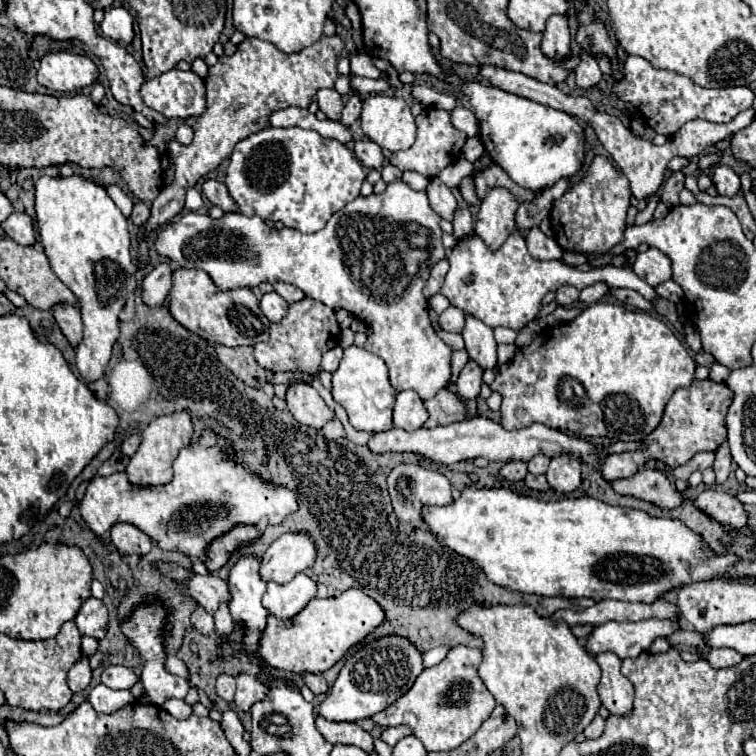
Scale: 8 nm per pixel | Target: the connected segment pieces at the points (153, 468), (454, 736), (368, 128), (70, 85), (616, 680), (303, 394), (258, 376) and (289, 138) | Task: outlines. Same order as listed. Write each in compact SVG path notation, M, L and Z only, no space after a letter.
M177 412L171 416L159 416L155 418L141 434L141 446L139 450L131 456L129 466L127 466L127 478L131 484L135 486L159 486L159 484L169 484L173 478L173 462L177 458L177 454L181 452L181 448L185 448L191 440L193 434L193 422L189 418L189 414L185 412Z
M455 646L443 662L421 672L413 688L397 702L389 704L381 714L371 720L383 728L405 724L423 742L425 750L455 750L469 740L497 706L493 694L485 688L477 674L481 650L469 646Z
M375 94L363 102L361 128L383 150L407 150L415 142L415 118L403 98Z
M49 52L41 58L37 82L57 92L79 92L99 76L95 62L71 52Z
M613 652L595 654L601 666L601 682L597 686L603 706L611 714L629 714L633 708L633 684L621 674L621 660Z
M293 384L287 390L287 410L299 424L323 428L335 414L311 384Z
M215 346L217 358L239 378L251 388L265 388L273 380L273 372L267 368L261 368L255 358L253 358L253 348L251 346L237 346L237 348L227 348L227 346Z
M269 126L235 146L225 184L241 214L283 222L309 234L321 230L335 212L357 198L365 178L367 170L349 146L333 138L323 140L315 130Z

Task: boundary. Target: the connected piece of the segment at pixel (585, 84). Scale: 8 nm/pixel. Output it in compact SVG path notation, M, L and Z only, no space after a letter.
M583 52L581 54L581 64L575 70L575 84L583 90L591 90L599 84L599 80L601 80L601 70L599 70L597 60Z

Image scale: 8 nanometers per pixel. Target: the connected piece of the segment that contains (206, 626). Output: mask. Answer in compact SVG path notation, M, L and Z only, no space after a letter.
M195 606L193 612L191 612L191 624L197 628L197 632L201 634L211 634L215 632L215 624L213 624L213 616L201 608L201 606Z

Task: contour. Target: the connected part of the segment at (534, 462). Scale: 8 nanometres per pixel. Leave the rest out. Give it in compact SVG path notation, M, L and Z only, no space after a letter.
M535 456L527 464L529 464L531 474L545 474L549 468L549 458L547 456Z

